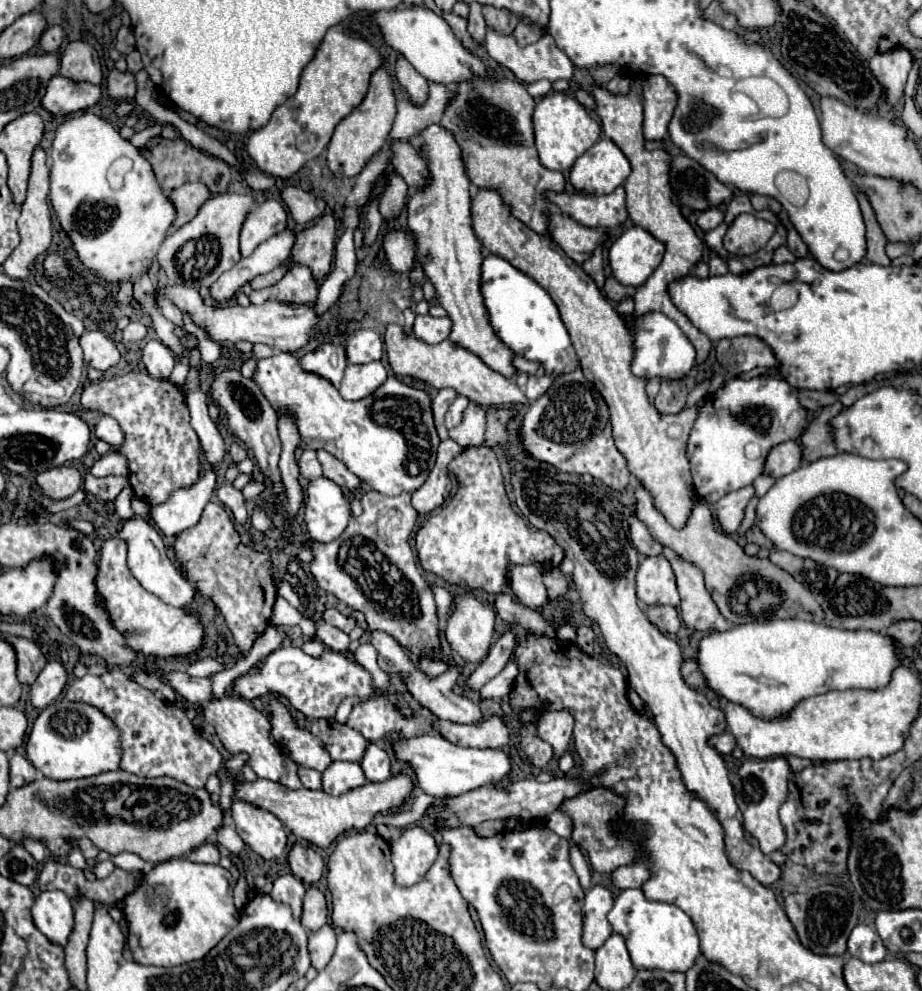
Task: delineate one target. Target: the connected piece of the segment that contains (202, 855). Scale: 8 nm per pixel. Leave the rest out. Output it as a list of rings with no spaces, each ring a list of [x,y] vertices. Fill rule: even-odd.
[[[206,842],[198,848],[194,848],[194,856],[188,856],[192,862],[206,862],[206,864],[218,864],[220,850],[214,842]]]

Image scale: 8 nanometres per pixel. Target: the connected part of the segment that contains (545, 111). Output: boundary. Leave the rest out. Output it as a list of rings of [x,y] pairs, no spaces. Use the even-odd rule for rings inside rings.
[[[552,92],[546,94],[542,100],[538,100],[534,110],[534,134],[536,134],[536,146],[540,152],[540,162],[548,170],[568,172],[576,158],[580,158],[592,144],[600,138],[600,124],[596,118],[592,118],[584,106],[578,104],[578,100],[568,92]]]

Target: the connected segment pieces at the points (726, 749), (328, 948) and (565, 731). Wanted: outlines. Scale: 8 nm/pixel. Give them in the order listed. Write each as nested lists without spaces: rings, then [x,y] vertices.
[[[724,732],[724,734],[716,736],[716,738],[712,738],[710,742],[716,746],[716,750],[718,750],[720,754],[732,754],[734,748],[738,746],[738,744],[736,744],[736,738],[734,738],[732,734],[728,734],[728,732]]]
[[[324,924],[320,930],[310,932],[308,952],[310,952],[312,966],[316,970],[322,970],[330,962],[334,948],[336,948],[336,934],[334,934],[334,928],[330,924]]]
[[[544,710],[538,726],[538,736],[554,748],[554,756],[562,758],[562,754],[570,748],[574,718],[570,712],[550,712]]]

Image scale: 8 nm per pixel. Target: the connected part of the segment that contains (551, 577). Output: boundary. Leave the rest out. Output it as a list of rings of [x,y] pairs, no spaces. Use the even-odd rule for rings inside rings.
[[[552,568],[552,570],[544,572],[544,584],[548,588],[550,598],[562,598],[562,596],[566,596],[568,582],[566,582],[564,574],[560,572],[560,568]]]

